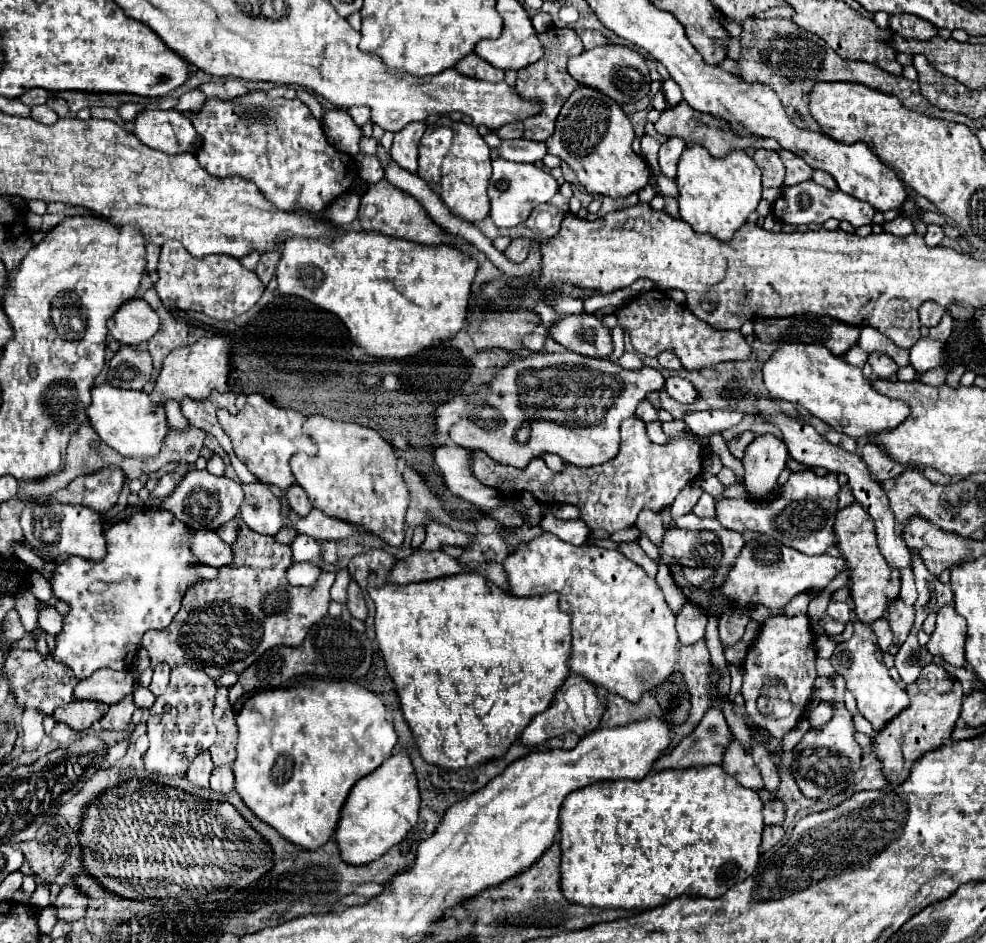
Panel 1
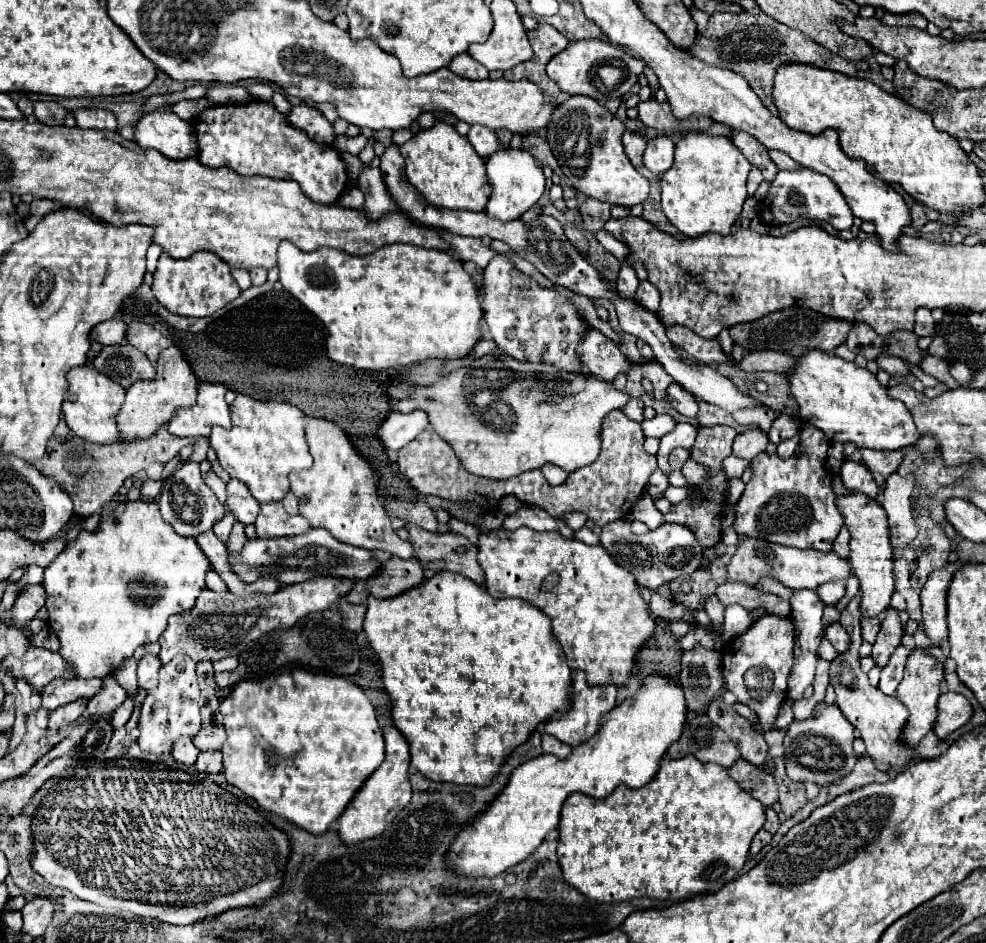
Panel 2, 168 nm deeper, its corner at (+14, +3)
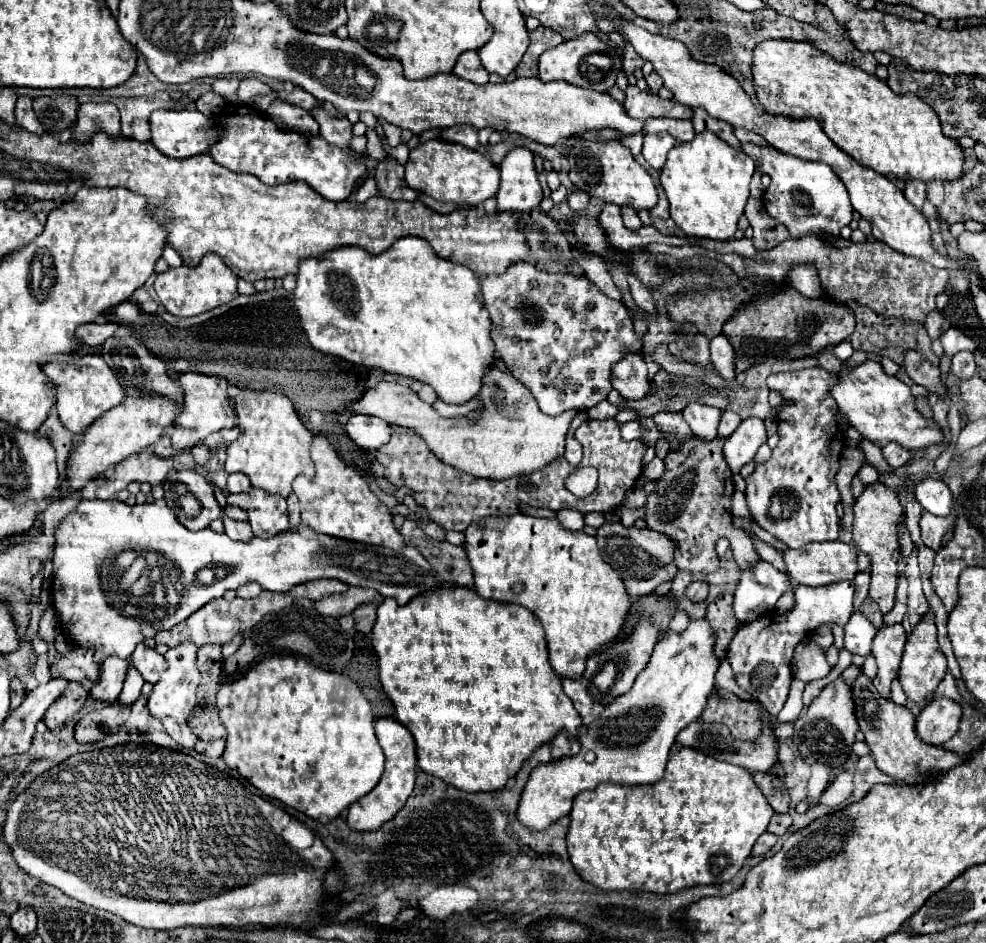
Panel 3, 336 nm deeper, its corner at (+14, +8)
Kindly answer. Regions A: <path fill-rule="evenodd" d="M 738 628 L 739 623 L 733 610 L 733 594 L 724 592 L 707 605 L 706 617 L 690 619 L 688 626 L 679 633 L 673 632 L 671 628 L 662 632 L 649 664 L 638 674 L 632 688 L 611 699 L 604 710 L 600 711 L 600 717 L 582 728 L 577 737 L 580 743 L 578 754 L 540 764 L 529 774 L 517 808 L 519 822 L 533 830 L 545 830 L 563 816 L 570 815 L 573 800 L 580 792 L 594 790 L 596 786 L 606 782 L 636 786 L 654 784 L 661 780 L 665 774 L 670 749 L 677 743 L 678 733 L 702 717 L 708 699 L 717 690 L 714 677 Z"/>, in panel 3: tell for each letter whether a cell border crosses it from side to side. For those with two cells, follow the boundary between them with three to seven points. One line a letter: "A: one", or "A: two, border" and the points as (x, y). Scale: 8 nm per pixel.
A: two, border (706, 617), (705, 620), (715, 634), (714, 650), (720, 659)

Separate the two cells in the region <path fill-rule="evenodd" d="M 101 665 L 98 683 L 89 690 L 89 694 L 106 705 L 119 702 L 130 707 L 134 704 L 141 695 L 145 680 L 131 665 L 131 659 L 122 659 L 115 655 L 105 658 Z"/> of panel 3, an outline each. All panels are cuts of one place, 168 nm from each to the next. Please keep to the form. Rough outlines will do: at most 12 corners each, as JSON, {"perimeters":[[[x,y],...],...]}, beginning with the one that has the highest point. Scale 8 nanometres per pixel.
{"perimeters":[[[105,658],[98,683],[89,690],[96,701],[118,702],[131,659]],[[135,667],[127,673],[118,702],[130,707],[144,684]]]}

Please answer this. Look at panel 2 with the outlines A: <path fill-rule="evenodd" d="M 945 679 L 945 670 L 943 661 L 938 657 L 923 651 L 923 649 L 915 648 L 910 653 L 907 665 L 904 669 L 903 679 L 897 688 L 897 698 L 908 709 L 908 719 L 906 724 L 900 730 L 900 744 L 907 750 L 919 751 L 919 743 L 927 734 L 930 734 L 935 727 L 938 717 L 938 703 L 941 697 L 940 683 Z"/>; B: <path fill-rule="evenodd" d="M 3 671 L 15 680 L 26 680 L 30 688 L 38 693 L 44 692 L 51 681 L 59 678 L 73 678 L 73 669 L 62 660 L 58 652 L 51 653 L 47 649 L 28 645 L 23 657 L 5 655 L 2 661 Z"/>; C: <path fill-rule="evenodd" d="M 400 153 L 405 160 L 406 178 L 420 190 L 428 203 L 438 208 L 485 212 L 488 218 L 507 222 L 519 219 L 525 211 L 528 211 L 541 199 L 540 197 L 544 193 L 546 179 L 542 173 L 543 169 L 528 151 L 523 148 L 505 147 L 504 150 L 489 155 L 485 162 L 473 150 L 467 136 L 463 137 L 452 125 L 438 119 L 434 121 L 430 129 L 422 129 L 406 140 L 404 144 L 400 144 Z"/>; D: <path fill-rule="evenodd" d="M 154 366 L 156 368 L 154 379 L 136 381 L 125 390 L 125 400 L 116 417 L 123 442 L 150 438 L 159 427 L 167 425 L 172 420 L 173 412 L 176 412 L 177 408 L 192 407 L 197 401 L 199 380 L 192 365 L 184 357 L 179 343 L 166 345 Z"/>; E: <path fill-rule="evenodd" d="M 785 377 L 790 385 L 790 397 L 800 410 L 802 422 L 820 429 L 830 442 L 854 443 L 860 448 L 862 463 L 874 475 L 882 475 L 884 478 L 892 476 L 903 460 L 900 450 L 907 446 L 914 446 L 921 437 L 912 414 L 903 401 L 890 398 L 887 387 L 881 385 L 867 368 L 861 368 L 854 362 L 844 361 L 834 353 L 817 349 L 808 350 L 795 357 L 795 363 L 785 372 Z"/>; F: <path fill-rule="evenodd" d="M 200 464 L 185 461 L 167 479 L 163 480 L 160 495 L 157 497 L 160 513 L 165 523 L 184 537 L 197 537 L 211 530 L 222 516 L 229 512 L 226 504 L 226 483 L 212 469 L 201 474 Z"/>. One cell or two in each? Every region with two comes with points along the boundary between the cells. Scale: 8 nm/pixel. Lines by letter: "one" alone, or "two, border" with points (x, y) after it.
A: one
B: one
C: two, border (485, 162), (484, 177), (489, 188), (487, 203), (484, 207), (485, 211)
D: one
E: two, border (860, 448), (865, 446), (882, 450), (899, 450)
F: two, border (202, 474), (202, 479), (220, 499), (220, 502), (227, 511)

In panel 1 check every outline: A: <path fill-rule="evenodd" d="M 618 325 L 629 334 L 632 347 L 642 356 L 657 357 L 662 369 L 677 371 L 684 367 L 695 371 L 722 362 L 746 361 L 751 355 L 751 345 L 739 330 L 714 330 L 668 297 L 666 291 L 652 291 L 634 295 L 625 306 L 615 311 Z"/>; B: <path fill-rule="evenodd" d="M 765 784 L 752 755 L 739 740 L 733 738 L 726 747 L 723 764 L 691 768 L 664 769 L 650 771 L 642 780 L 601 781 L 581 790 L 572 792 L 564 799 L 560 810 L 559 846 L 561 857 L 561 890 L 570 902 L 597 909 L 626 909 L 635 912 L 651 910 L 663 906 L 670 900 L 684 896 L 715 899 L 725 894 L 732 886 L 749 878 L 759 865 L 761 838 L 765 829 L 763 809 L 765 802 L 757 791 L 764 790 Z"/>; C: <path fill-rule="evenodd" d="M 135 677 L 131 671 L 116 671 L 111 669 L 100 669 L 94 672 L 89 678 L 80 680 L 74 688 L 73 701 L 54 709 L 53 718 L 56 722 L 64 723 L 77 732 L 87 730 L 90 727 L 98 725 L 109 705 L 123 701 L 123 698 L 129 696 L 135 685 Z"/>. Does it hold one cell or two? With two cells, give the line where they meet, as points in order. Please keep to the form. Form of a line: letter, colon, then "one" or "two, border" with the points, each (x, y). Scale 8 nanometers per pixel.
A: two, border (657, 357), (662, 351), (670, 350), (678, 358), (682, 366)
B: two, border (721, 765), (742, 785), (756, 791)
C: two, border (73, 700), (90, 699), (108, 705)

